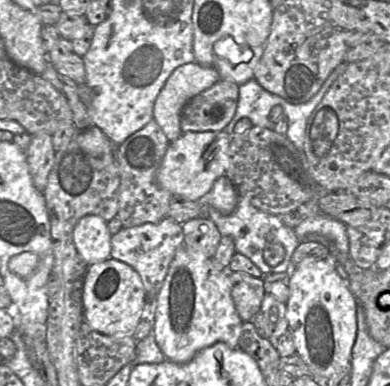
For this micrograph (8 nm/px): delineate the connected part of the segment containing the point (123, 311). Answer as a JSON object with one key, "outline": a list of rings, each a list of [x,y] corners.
{"outline":[[[112,257],[89,265],[83,286],[83,311],[85,321],[93,330],[109,337],[132,336],[145,304],[143,282],[131,266]]]}

